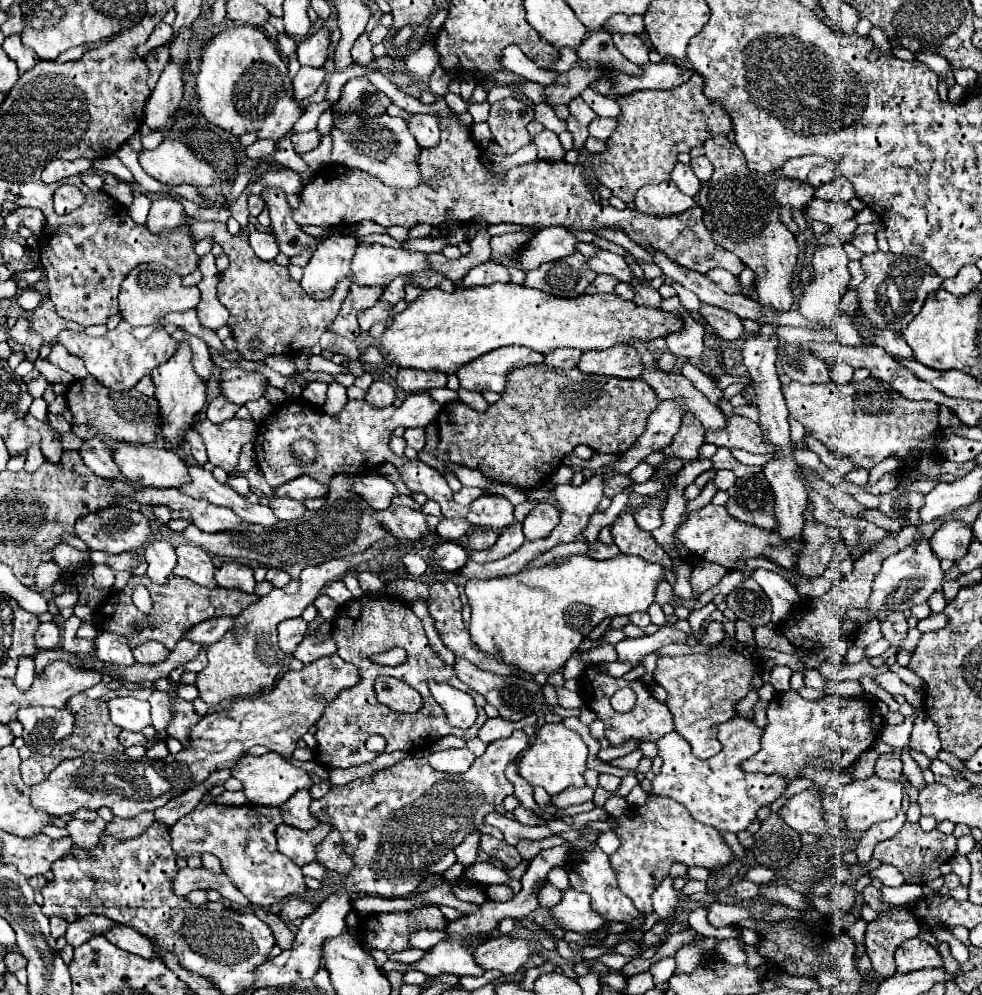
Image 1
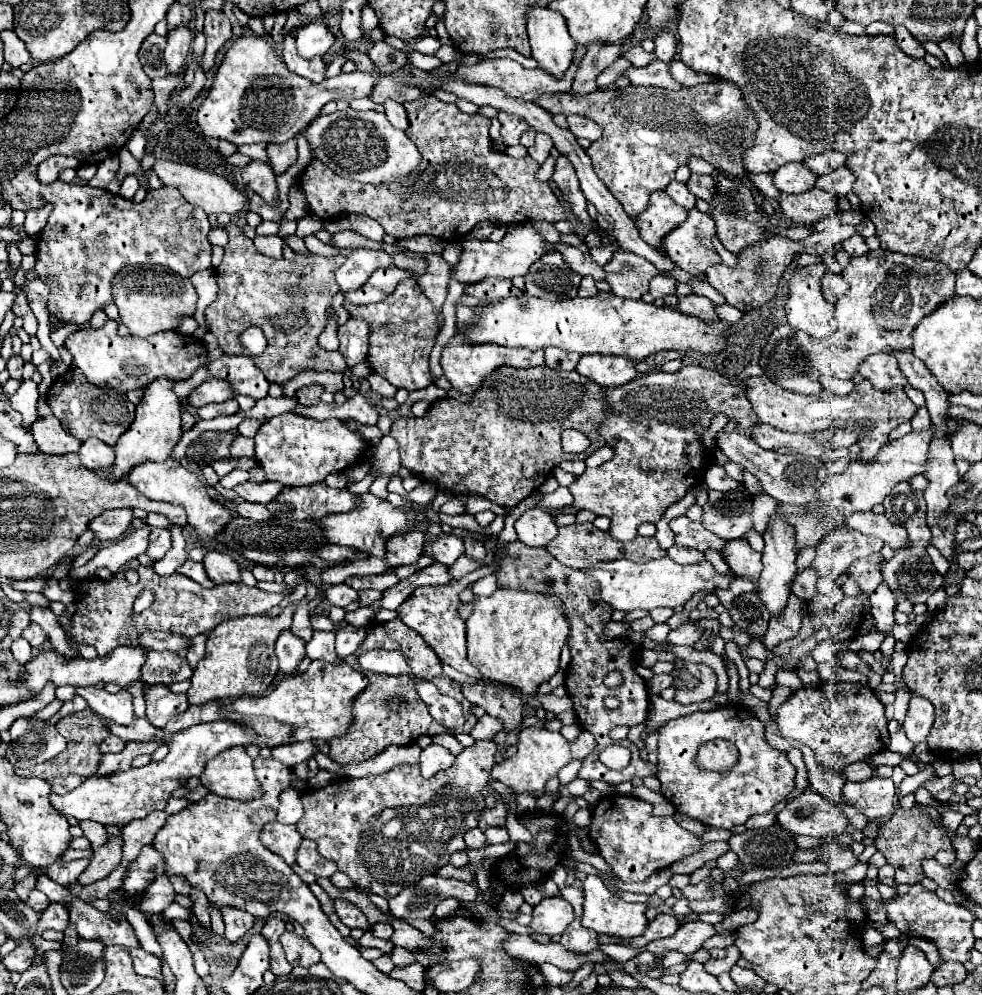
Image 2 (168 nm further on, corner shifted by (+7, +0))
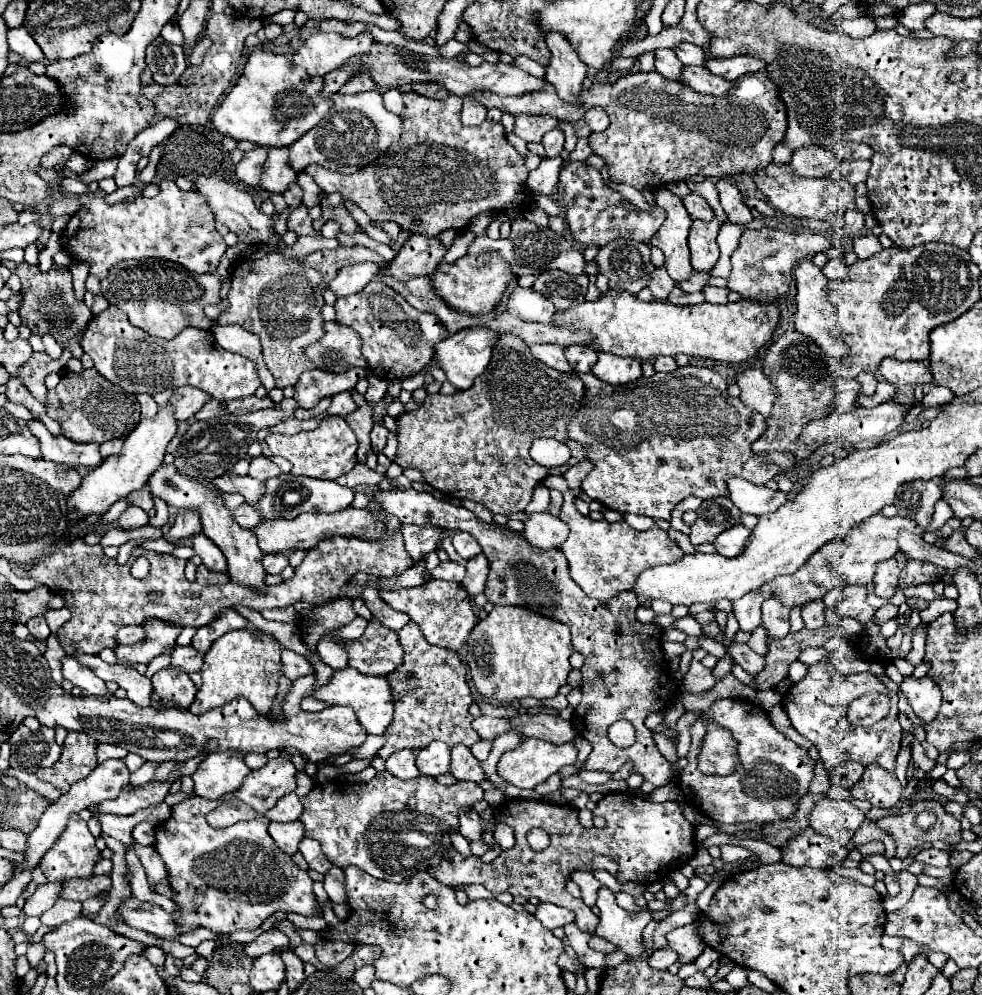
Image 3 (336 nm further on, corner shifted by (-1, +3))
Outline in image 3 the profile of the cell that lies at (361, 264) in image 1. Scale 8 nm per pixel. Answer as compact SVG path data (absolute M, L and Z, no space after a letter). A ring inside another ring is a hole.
M364 262L364 264L354 264L340 268L336 278L330 282L330 290L336 294L336 298L350 296L360 292L374 276L378 274L378 266L374 262Z

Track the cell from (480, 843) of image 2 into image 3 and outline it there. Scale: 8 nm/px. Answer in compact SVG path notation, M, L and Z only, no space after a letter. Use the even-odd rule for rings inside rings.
M470 810L460 812L460 832L466 840L480 840L482 832L480 832L480 814Z

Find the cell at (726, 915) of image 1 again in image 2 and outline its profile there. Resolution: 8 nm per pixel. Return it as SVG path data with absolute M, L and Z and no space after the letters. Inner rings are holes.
M692 919L680 925L680 929L662 941L652 941L646 945L646 949L650 953L662 955L666 949L674 949L674 951L682 951L682 953L696 953L700 949L700 945L710 939L714 935L714 925L704 923L700 919Z

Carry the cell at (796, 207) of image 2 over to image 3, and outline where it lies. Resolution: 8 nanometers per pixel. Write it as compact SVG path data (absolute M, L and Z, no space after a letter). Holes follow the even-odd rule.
M768 164L764 170L756 170L754 184L758 190L768 198L768 202L778 208L780 212L794 216L794 218L818 218L824 222L830 222L834 226L850 222L852 232L860 232L864 228L864 214L856 208L854 198L856 190L844 180L832 180L832 178L802 178L796 176L790 168L790 164Z

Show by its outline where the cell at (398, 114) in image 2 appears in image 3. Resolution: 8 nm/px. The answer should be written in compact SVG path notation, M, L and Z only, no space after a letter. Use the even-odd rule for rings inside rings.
M396 88L382 92L382 96L384 96L384 106L386 106L390 112L394 112L394 114L398 114L398 116L404 112L402 94L400 94Z

